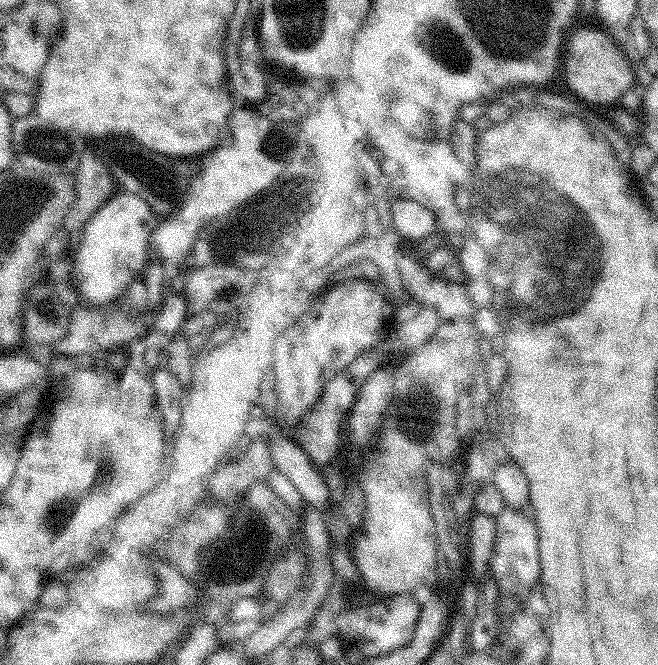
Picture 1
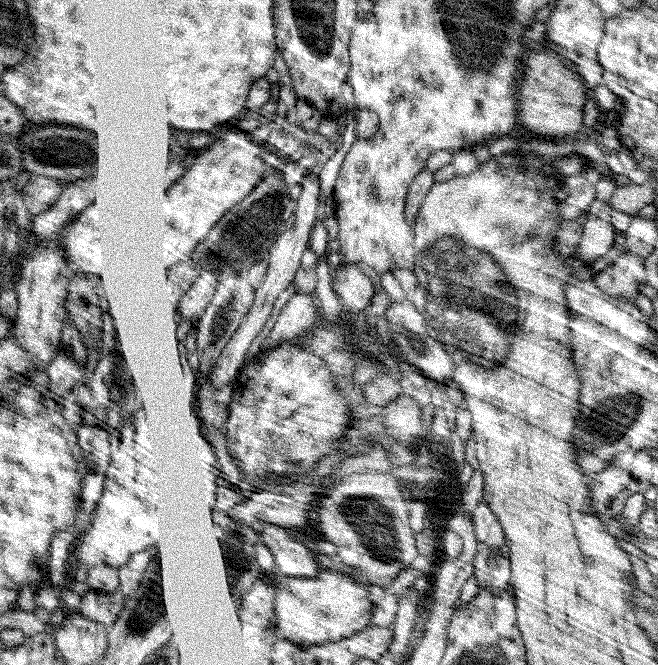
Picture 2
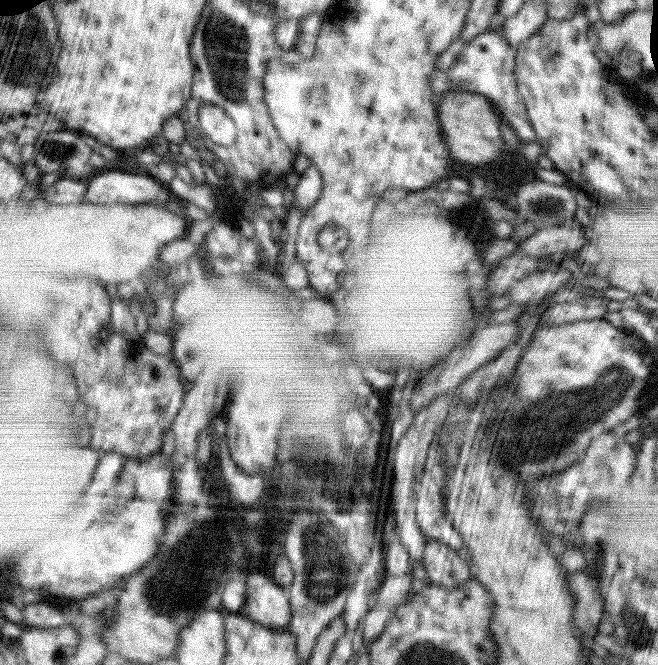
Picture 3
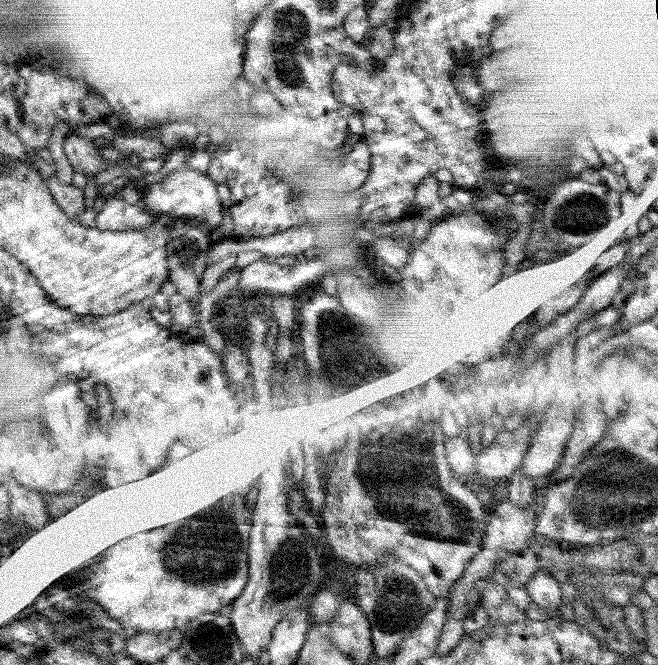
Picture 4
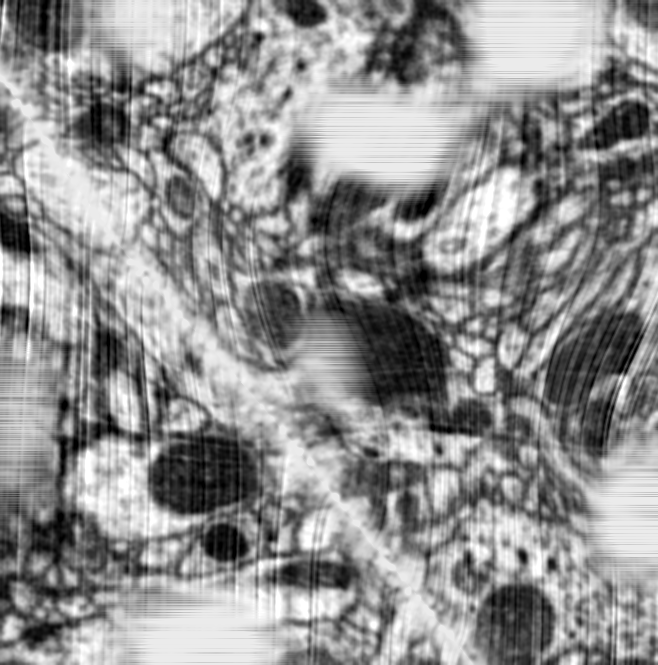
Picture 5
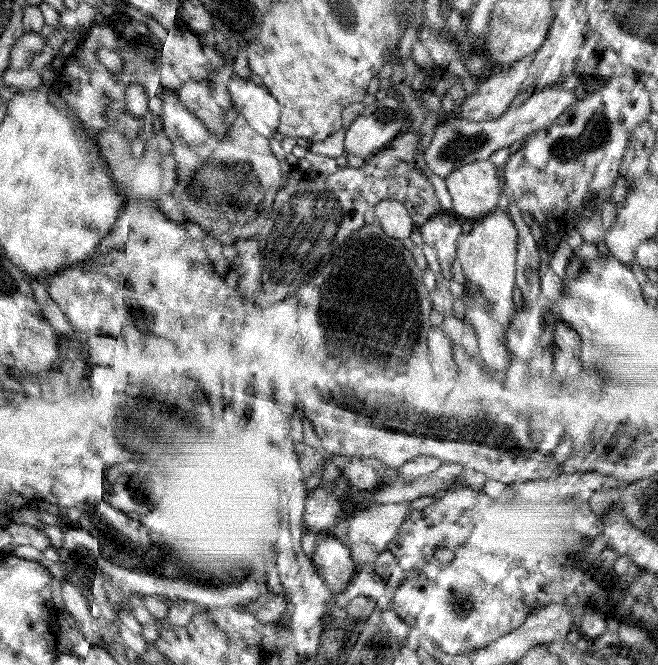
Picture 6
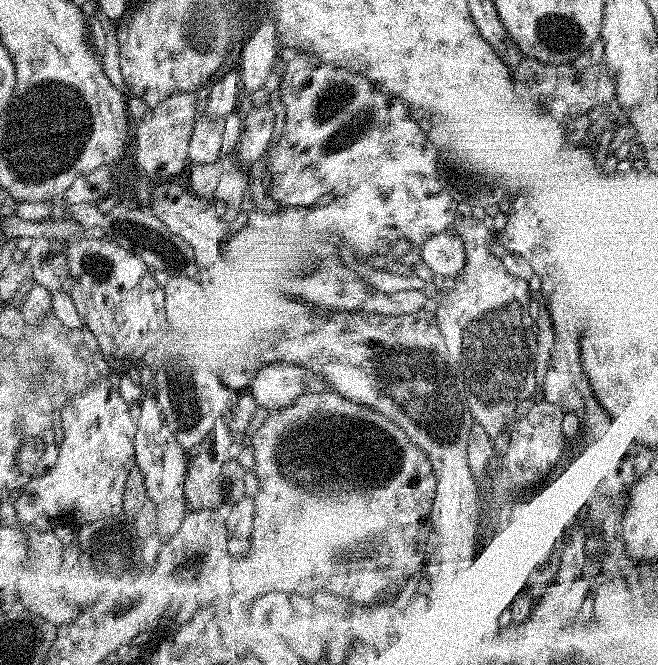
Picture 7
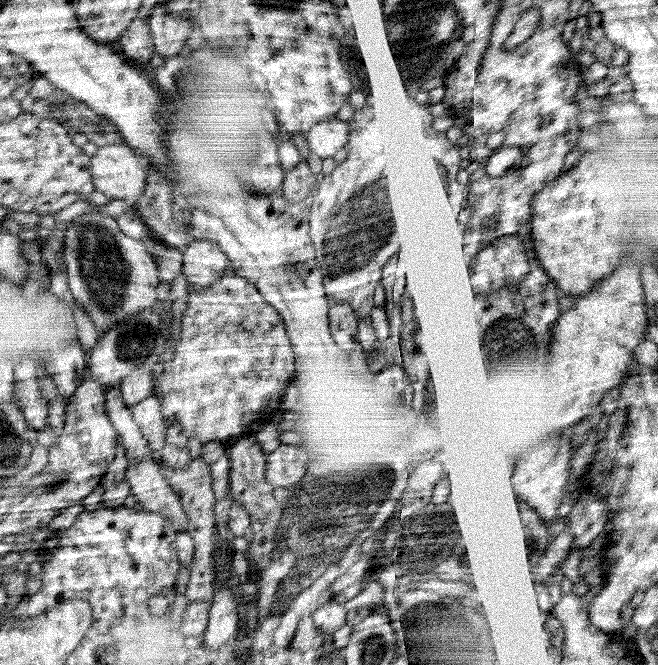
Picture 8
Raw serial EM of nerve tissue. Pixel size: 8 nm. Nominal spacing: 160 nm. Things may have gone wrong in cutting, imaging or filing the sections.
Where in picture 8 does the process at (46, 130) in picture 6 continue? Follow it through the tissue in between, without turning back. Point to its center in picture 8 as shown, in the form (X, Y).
(577, 227)

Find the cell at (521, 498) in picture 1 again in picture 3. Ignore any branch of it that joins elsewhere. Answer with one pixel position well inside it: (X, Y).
(431, 518)

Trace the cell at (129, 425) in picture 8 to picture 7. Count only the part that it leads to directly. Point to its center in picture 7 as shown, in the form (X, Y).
(268, 610)

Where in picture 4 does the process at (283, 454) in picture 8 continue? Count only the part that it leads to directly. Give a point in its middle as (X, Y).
(293, 631)

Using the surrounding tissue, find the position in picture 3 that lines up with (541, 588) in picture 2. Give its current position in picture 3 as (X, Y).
(499, 608)

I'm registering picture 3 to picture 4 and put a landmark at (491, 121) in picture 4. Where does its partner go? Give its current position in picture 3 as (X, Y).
(437, 122)

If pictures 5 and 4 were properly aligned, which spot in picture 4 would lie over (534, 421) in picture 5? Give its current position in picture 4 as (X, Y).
(560, 540)

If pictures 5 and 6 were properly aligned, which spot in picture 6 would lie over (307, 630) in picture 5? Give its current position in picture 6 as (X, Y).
(229, 624)

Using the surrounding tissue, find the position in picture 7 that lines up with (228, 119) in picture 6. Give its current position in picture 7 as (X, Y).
(483, 277)

